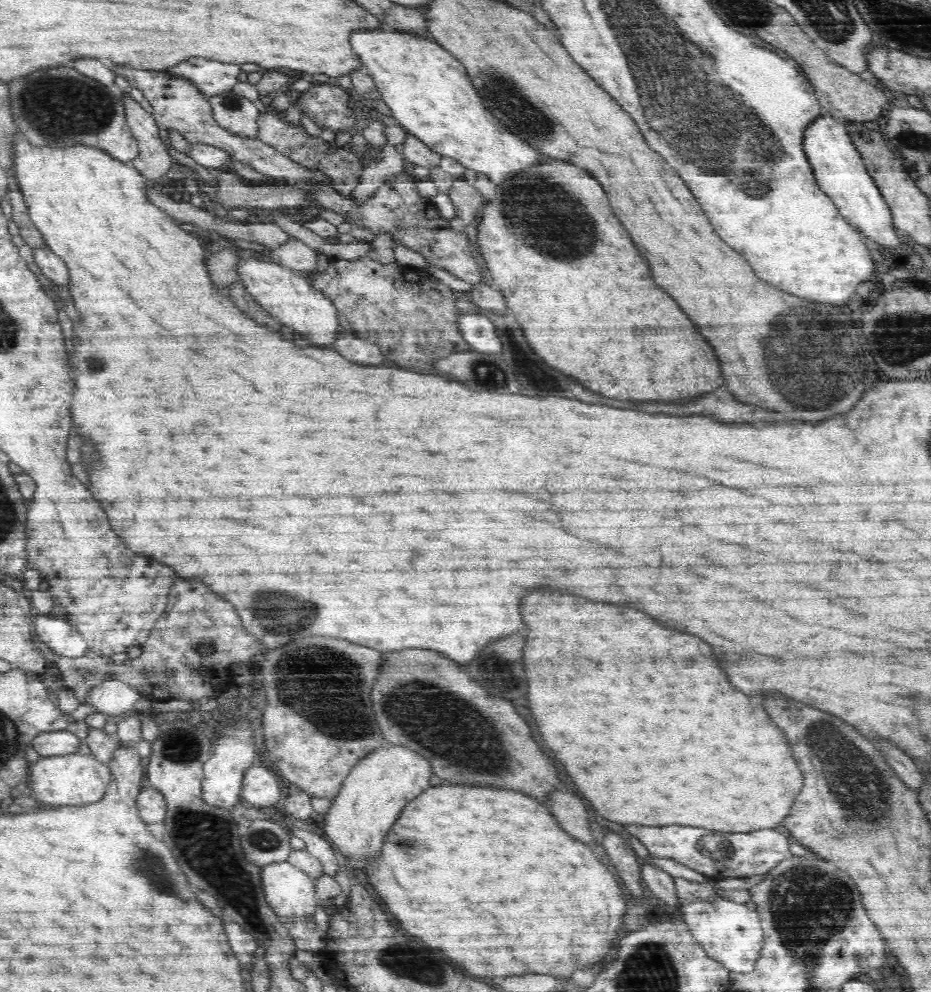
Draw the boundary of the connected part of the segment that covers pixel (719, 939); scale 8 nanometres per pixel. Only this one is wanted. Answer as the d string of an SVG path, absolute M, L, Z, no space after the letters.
M717 897L712 902L696 901L678 906L679 918L686 923L690 934L699 942L707 956L722 964L728 971L750 972L763 948L763 930L756 910L726 897Z

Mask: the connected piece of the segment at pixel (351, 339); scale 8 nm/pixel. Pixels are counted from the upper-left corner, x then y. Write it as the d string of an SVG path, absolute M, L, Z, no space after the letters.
M342 333L339 340L334 342L334 348L342 352L342 356L358 364L380 366L384 362L384 354L376 344L357 338L351 333Z

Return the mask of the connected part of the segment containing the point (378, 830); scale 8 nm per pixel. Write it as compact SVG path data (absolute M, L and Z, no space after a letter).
M384 740L354 762L330 808L319 821L340 853L356 862L358 857L378 852L390 824L394 824L408 800L418 796L422 788L430 786L430 778L432 764L426 756L418 754L410 745L392 744Z

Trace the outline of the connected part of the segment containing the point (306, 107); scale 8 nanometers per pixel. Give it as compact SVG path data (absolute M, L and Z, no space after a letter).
M314 82L311 88L303 92L300 109L310 115L314 128L319 129L326 124L336 132L356 120L347 115L350 109L346 106L348 100L351 98L347 90L340 85Z

